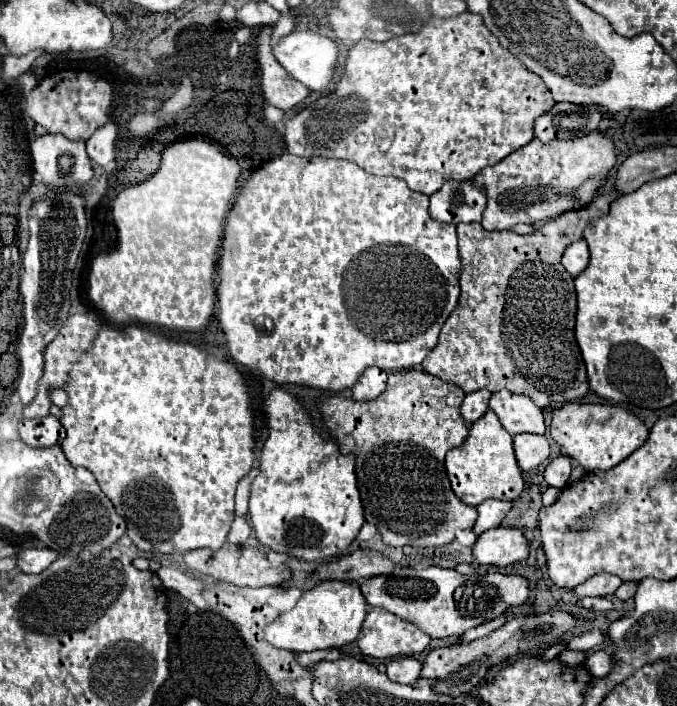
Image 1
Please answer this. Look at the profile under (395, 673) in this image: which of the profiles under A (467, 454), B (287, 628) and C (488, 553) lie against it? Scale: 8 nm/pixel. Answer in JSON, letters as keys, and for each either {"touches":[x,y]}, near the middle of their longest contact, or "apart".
{"A":"apart","B":"apart","C":"apart"}

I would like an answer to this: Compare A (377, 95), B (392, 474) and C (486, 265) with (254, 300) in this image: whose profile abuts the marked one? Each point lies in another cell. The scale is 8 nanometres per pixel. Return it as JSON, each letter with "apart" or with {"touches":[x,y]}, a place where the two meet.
{"A":{"touches":[361,168]},"B":{"touches":[401,370]},"C":{"touches":[458,298]}}

